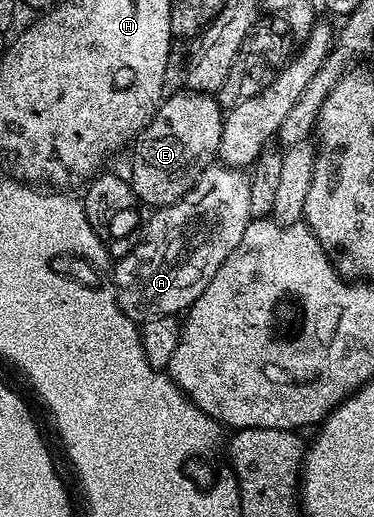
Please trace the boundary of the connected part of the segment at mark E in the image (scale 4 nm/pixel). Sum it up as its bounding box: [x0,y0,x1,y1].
[128,90,224,210]

